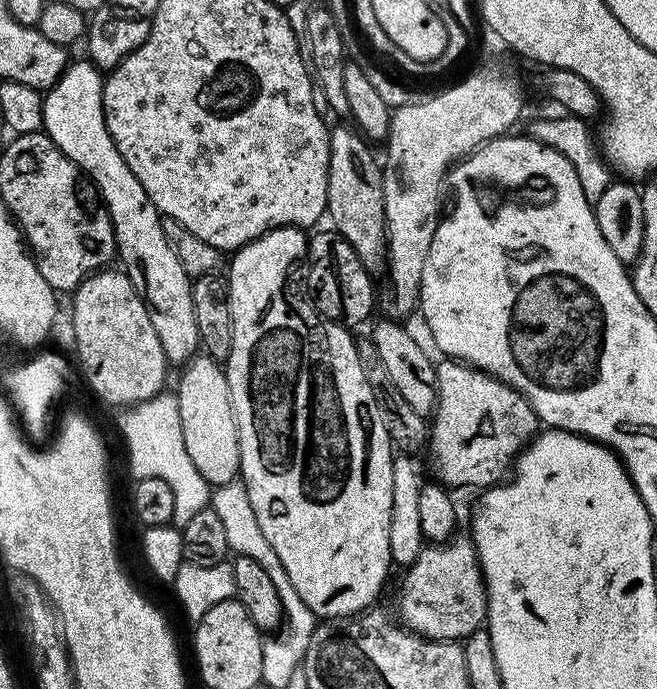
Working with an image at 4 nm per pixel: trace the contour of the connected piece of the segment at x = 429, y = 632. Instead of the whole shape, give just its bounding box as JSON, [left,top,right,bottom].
[398,535,488,642]

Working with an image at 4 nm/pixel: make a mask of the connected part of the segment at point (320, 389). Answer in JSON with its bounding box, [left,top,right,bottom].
[226,228,394,620]

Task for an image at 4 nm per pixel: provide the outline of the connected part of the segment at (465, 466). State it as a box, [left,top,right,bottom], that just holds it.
[426,358,537,490]

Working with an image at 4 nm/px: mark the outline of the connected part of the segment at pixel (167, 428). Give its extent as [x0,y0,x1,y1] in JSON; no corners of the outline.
[120,394,210,529]

